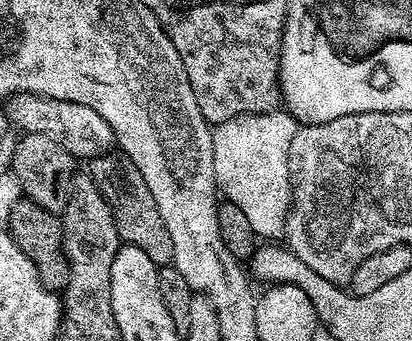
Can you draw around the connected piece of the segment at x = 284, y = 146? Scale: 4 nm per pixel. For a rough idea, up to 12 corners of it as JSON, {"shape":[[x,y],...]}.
{"shape":[[244,113],[213,129],[220,196],[284,238],[299,122]]}

